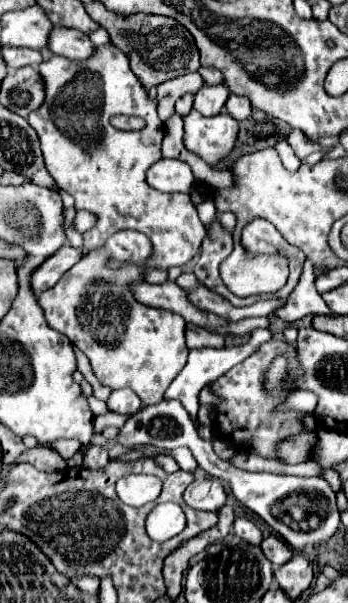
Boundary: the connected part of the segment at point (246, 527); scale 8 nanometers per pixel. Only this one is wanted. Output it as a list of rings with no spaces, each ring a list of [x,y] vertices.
[[[237,518],[237,520],[235,520],[235,526],[233,526],[233,532],[235,532],[241,540],[245,540],[245,542],[249,542],[249,544],[255,544],[255,546],[259,546],[261,540],[263,540],[261,530],[259,530],[251,520],[247,520],[247,518]]]

